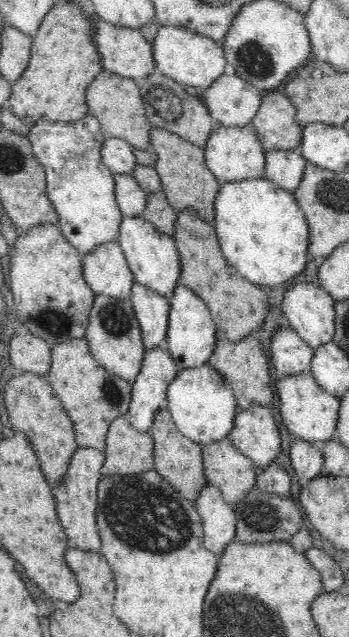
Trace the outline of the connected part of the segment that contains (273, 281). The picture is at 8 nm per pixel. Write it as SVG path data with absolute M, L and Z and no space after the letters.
M263 177L261 179L228 180L215 195L215 235L225 259L247 281L263 288L291 283L303 273L307 263L308 225L303 210L292 192Z

